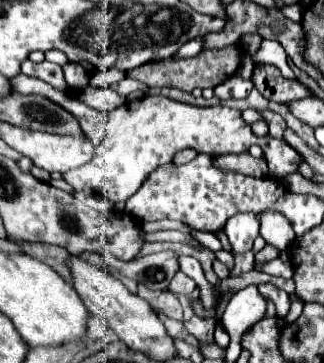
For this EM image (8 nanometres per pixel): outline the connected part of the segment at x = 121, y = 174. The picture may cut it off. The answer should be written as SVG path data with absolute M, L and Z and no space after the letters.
M147 95L107 113L107 135L95 147L95 155L89 163L67 171L63 177L75 191L99 193L113 203L127 201L143 183L149 171L155 171L159 165L165 165L181 149L195 149L197 153L209 155L227 155L227 153L245 153L251 145L259 145L269 161L269 173L283 179L287 173L295 173L301 157L291 149L285 139L257 137L241 118L241 112L223 105L215 107L195 107L173 101L169 97Z

